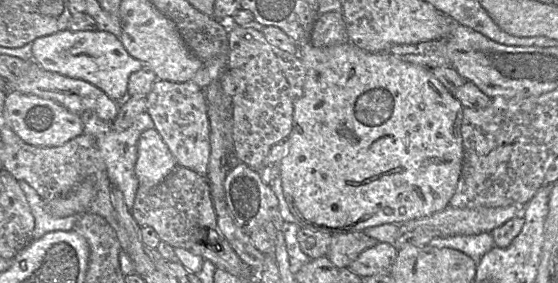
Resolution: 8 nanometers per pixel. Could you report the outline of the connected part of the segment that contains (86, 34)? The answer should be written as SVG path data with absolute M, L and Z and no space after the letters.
M67 29L37 38L31 44L33 60L43 69L87 81L104 91L113 101L128 95L130 75L140 71L144 65L127 52L120 38L107 31Z

